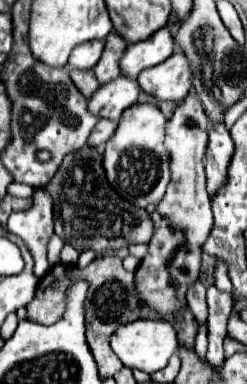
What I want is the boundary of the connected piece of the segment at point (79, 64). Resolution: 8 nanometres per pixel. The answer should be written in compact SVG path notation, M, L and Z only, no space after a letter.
M89 41L89 43L81 43L79 47L73 49L67 67L69 69L93 69L93 65L97 65L97 61L101 59L103 53L103 43L105 41Z

